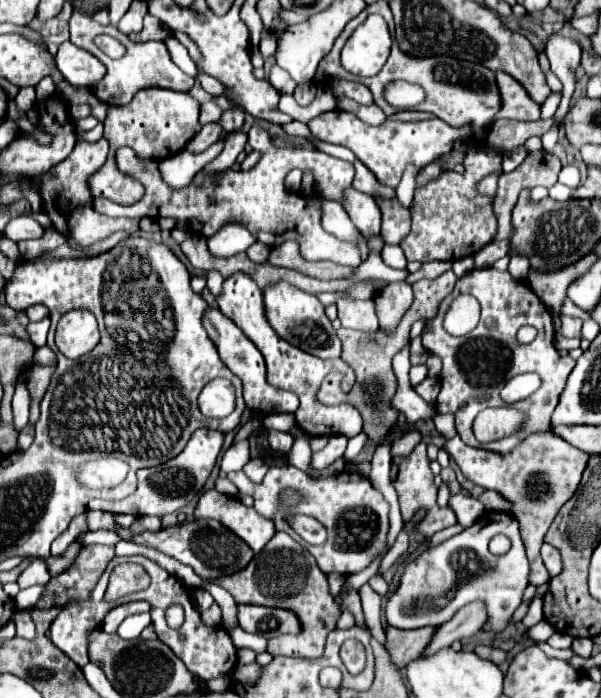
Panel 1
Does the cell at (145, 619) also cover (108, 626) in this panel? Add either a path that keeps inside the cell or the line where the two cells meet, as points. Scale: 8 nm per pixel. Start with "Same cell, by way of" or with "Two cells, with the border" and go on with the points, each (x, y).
Two cells, with the border (117, 633), (117, 630), (119, 629), (119, 626), (123, 623), (123, 620), (126, 620), (129, 616), (140, 613), (150, 613)

